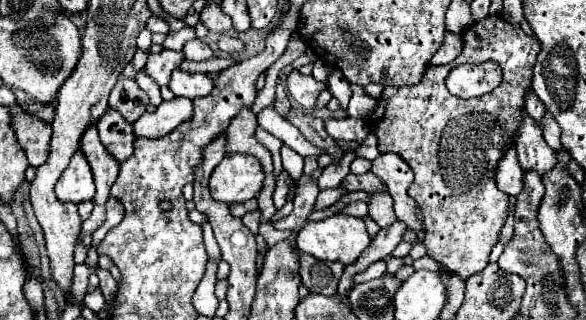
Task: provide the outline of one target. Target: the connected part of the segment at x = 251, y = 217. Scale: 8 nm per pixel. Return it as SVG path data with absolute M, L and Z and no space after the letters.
M254 209L254 211L248 211L244 217L242 217L242 221L244 221L244 225L256 235L256 231L258 231L258 225L260 225L260 209Z

